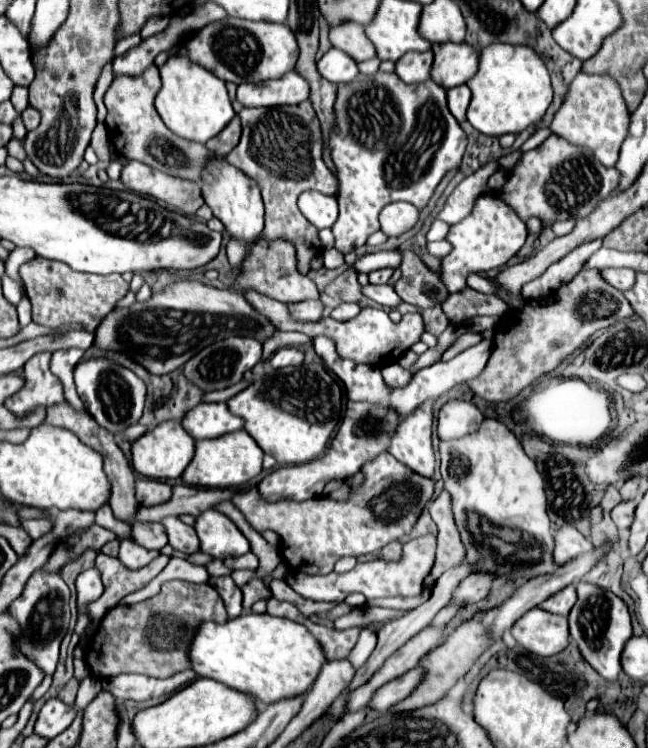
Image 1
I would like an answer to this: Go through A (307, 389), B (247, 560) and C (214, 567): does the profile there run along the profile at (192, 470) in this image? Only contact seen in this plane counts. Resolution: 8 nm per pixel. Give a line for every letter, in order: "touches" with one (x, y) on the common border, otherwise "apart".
A: touches (254, 440)
B: apart
C: apart

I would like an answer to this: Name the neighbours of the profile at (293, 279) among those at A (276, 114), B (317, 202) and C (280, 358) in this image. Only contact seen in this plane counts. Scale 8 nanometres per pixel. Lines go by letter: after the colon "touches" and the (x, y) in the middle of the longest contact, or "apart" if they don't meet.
A: touches (294, 249)
B: apart
C: apart

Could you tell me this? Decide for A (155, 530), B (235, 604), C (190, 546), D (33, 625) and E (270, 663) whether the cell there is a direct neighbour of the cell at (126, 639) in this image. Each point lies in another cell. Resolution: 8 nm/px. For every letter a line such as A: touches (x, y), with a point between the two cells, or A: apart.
A: apart
B: touches (220, 598)
C: apart
D: apart
E: touches (195, 631)

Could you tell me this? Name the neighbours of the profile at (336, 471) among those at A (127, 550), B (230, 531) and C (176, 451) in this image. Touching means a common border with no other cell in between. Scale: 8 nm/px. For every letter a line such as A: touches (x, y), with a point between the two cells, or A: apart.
A: apart
B: apart
C: apart

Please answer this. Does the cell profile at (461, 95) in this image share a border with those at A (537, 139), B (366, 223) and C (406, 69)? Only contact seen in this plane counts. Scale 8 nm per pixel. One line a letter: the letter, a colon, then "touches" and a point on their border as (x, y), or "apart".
A: apart
B: touches (450, 110)
C: apart

